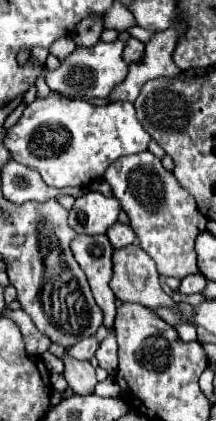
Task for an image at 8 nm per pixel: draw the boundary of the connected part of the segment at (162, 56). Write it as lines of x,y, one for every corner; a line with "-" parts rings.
182,24
152,34
152,38
146,42
142,62
128,64
126,78
112,90
110,98
134,102
136,96
140,94
140,88
144,86
144,82
160,78
160,76
170,78
174,74
180,74
180,68
172,60
172,52
176,48
180,34
184,34

